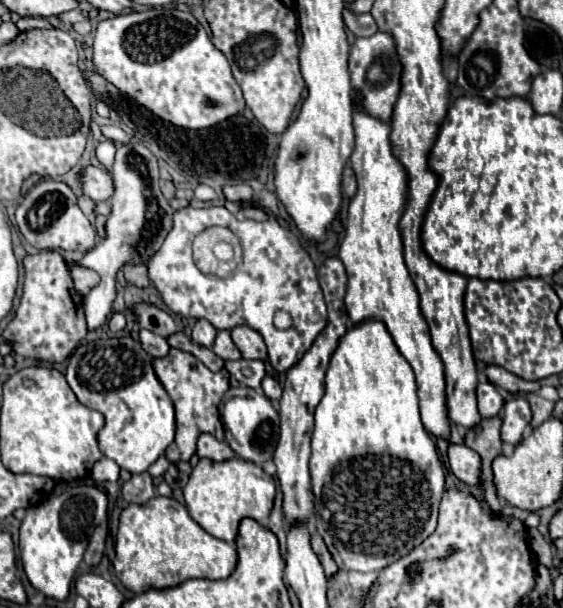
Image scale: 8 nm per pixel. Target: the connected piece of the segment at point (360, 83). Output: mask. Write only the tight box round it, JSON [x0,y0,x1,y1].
[350,32,402,120]

